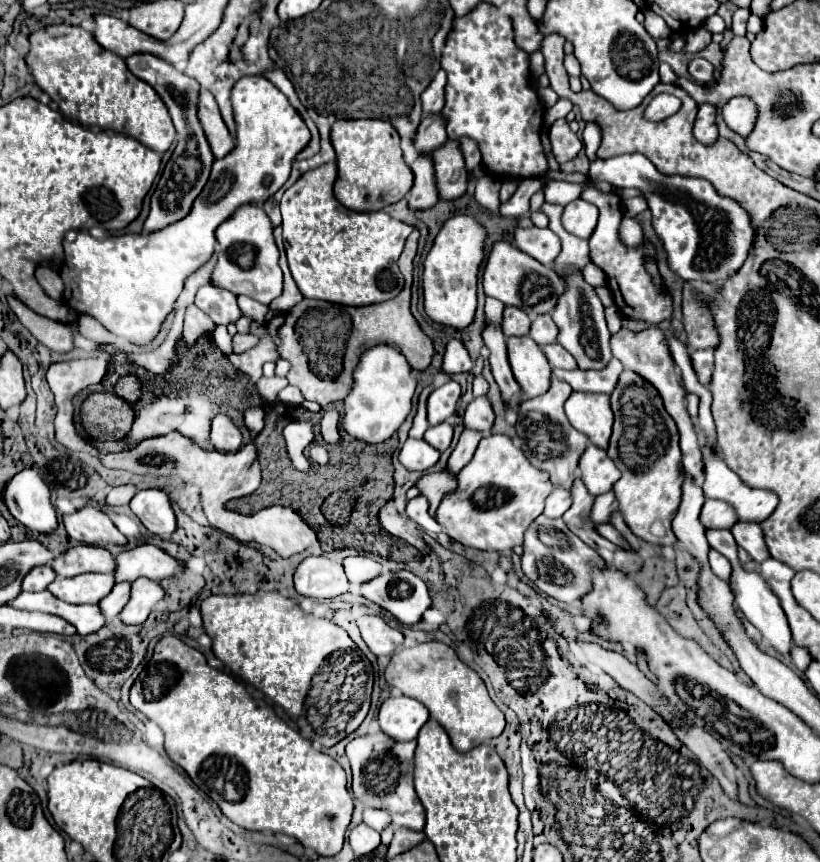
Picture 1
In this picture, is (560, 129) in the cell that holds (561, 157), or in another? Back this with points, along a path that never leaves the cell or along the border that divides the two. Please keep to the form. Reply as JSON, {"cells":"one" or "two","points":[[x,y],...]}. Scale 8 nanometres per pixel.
{"cells":"one","points":[[564,146]]}

